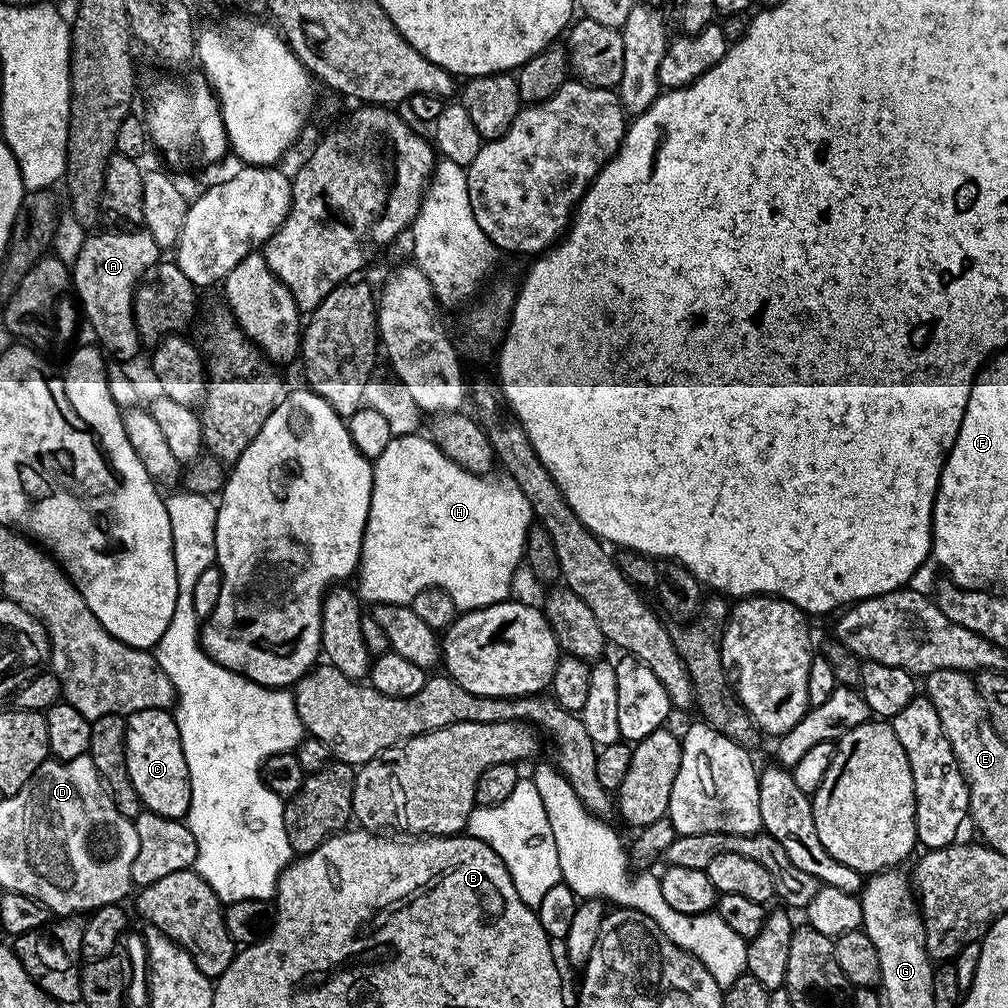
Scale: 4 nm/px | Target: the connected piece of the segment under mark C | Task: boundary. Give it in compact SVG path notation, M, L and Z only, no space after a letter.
M169 709L138 710L127 717L126 766L130 770L130 782L134 782L134 790L138 790L138 798L147 811L171 820L184 820L187 817L190 806L190 778L186 770L186 754L182 754L176 717Z

